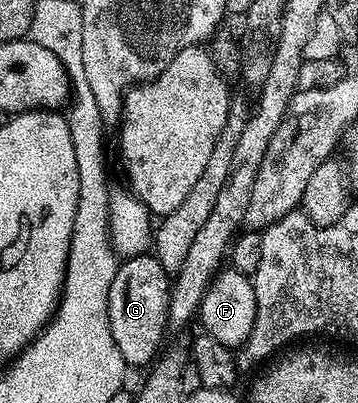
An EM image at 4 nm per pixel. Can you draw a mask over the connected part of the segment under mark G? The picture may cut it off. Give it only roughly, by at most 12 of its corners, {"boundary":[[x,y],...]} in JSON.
{"boundary":[[152,253],[118,265],[109,323],[126,367],[158,357],[171,276]]}

